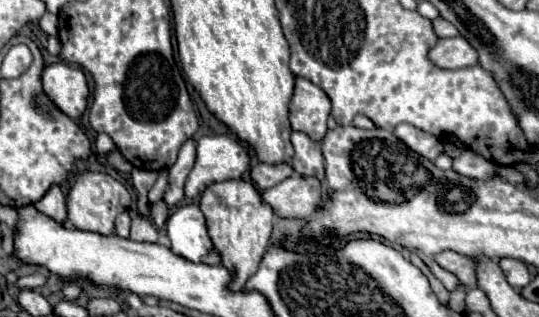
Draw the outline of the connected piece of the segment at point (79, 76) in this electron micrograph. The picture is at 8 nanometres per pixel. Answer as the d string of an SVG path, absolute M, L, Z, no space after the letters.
M55 62L43 72L45 94L73 120L79 120L87 108L89 84L85 72L77 66Z

